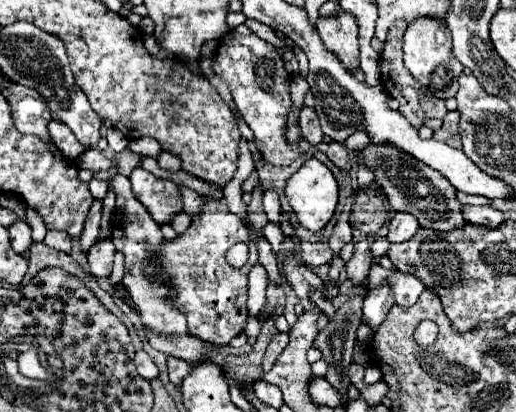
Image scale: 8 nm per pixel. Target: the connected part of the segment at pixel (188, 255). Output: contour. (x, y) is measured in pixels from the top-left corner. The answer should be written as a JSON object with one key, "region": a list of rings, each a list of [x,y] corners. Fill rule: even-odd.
{"region":[[[204,199],[202,213],[192,221],[184,235],[178,235],[176,241],[164,241],[160,249],[160,263],[150,263],[144,267],[148,275],[166,277],[176,289],[176,305],[188,319],[188,333],[214,345],[228,345],[232,337],[242,333],[248,311],[246,311],[246,287],[248,273],[258,263],[258,249],[250,239],[248,229],[244,227],[238,215],[232,215],[226,207],[226,201]],[[246,241],[250,245],[250,259],[244,267],[234,269],[226,263],[226,251],[236,243]]]}

